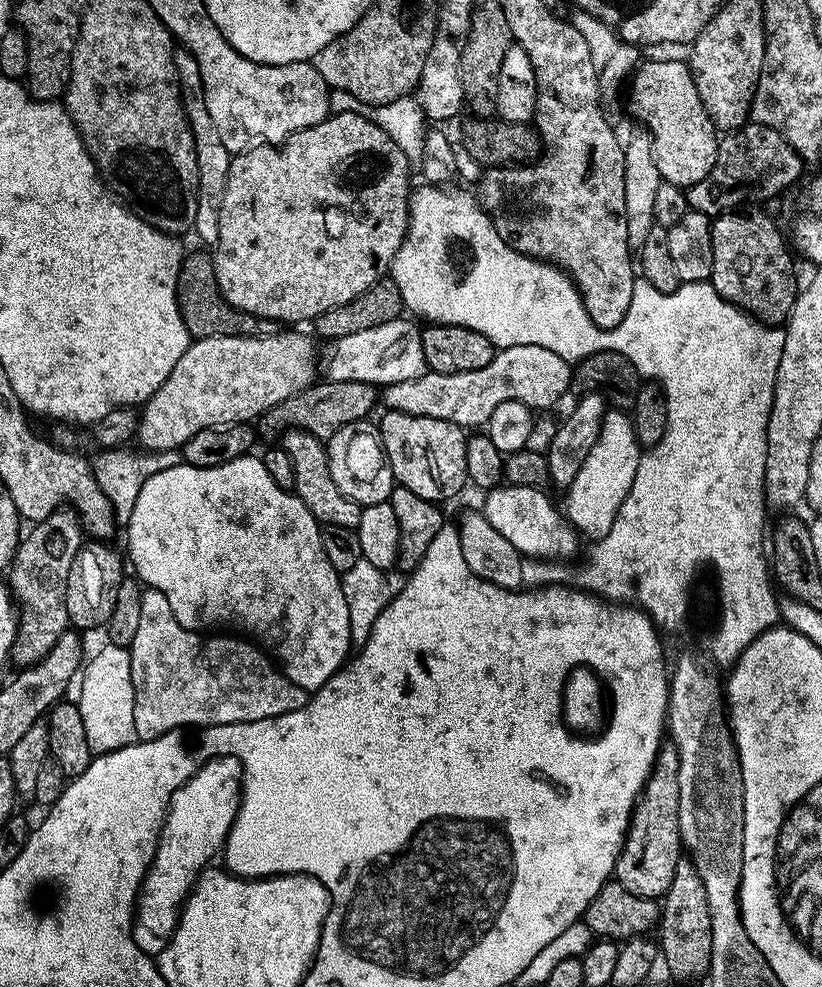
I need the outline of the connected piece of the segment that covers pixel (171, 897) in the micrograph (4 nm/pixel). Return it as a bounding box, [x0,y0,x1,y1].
[134,753,245,952]

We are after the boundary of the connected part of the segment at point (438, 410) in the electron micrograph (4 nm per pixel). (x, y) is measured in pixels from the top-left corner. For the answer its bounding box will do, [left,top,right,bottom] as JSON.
[382,346,574,430]

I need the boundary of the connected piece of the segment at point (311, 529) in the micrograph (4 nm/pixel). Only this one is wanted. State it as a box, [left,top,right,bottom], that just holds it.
[126,455,354,694]

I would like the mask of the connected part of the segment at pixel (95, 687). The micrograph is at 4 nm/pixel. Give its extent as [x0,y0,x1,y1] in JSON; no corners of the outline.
[78,642,137,754]

